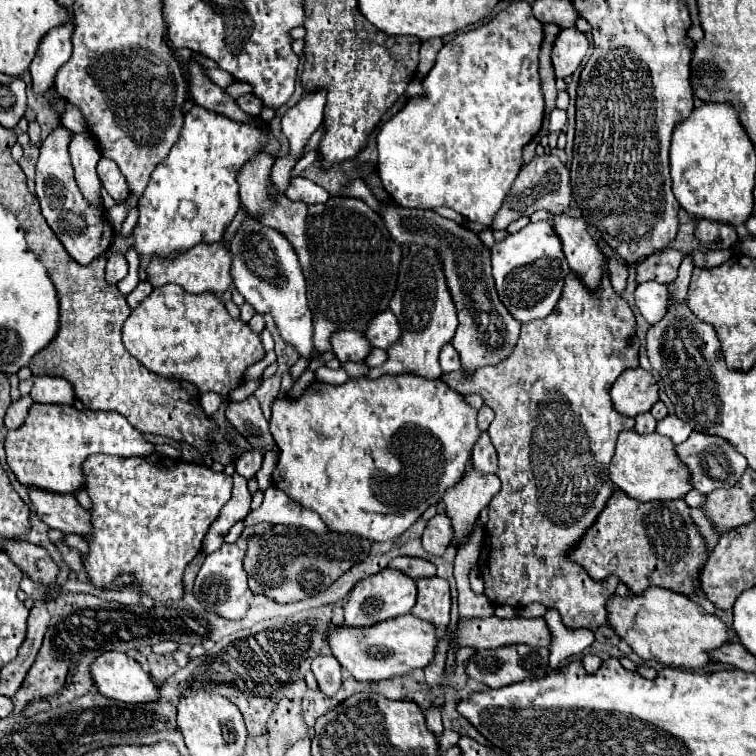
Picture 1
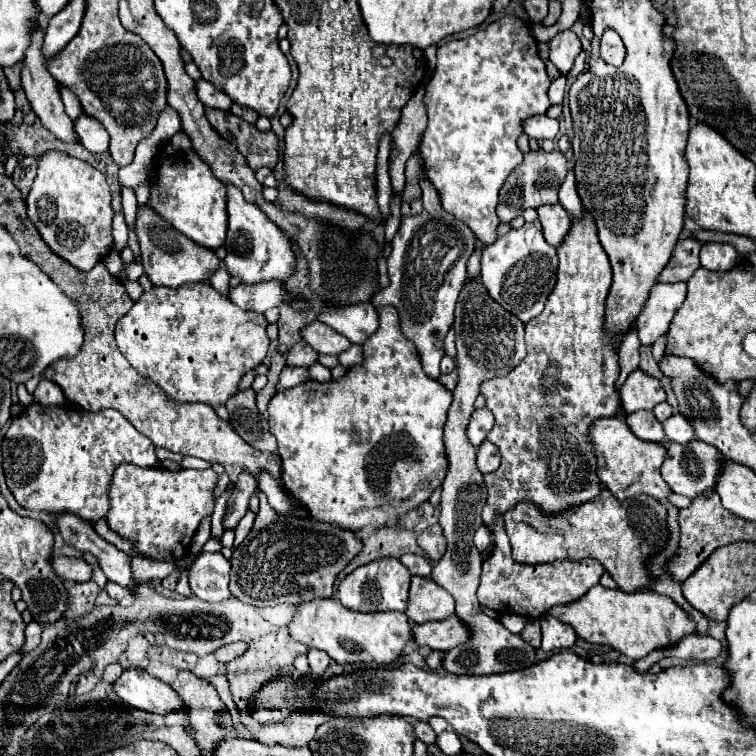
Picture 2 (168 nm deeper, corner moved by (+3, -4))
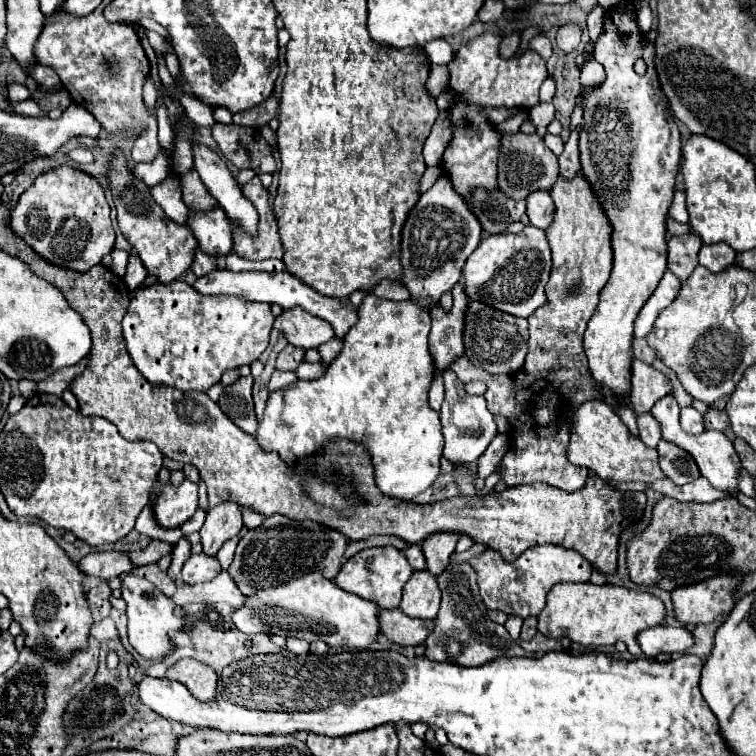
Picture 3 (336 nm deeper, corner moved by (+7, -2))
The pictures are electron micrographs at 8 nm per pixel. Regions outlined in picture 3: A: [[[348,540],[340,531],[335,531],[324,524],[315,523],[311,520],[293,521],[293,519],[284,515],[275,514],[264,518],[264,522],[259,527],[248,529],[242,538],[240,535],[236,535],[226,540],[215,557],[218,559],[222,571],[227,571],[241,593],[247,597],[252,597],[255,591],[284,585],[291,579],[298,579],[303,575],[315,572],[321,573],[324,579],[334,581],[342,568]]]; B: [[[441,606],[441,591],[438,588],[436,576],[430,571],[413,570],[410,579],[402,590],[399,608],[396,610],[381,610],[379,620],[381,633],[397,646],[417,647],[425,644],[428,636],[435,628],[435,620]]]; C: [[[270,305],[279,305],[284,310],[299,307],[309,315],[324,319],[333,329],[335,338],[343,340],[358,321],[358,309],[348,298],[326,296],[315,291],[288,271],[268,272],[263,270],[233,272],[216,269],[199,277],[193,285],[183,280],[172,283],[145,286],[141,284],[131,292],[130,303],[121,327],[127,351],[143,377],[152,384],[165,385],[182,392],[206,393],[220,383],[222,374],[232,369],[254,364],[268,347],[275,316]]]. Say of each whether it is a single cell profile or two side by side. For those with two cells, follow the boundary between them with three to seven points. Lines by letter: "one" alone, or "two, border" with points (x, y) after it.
A: two, border (241, 538), (235, 547), (233, 559), (227, 570)
B: two, border (399, 607), (409, 616), (434, 620)
C: two, border (193, 285), (204, 294), (232, 295), (256, 302), (265, 302), (269, 306)

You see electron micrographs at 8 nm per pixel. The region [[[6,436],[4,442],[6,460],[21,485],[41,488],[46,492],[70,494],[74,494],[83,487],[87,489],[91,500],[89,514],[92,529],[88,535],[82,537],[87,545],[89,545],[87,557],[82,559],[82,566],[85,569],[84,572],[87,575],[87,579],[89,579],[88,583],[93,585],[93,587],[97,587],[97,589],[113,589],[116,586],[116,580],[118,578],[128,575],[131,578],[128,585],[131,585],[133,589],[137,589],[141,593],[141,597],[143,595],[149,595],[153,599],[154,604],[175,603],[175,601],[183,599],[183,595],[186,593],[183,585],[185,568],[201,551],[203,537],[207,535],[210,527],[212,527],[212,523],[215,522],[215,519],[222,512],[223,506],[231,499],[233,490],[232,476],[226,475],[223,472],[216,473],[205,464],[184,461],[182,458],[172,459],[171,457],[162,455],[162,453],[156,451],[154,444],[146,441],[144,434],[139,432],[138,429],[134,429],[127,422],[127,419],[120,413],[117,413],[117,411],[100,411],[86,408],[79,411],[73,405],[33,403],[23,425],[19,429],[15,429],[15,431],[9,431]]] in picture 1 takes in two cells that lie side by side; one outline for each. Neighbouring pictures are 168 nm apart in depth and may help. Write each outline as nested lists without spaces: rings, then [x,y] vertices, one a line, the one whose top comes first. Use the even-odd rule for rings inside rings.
[[[33,403],[23,425],[6,436],[6,460],[19,483],[54,493],[74,494],[84,487],[82,464],[91,455],[145,457],[155,450],[117,411],[79,411],[73,405]]]
[[[156,451],[141,456],[94,454],[82,464],[84,488],[91,500],[91,532],[82,537],[88,546],[83,569],[87,579],[97,589],[113,589],[116,580],[130,576],[128,585],[143,595],[149,595],[154,604],[175,603],[183,599],[185,568],[201,551],[203,537],[231,499],[232,476],[216,473],[205,464],[172,459]]]

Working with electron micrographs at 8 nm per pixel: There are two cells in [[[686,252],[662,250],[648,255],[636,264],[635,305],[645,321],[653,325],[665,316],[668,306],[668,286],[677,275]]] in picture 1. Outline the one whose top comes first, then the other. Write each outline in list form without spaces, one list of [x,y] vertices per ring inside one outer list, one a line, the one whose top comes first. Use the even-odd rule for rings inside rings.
[[[676,249],[662,250],[648,255],[636,264],[636,283],[656,281],[661,284],[672,284],[677,275],[679,265],[686,256],[686,252]]]
[[[650,280],[637,284],[634,304],[650,325],[659,322],[665,316],[668,306],[668,286]]]

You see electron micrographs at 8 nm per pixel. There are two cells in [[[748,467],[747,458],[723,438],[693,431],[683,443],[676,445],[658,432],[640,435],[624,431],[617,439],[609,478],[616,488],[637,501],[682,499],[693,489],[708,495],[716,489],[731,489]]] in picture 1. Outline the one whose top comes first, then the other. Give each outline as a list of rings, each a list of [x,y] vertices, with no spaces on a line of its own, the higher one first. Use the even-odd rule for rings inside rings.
[[[624,431],[617,439],[613,459],[609,465],[609,478],[616,488],[637,501],[668,501],[682,499],[694,489],[689,468],[679,460],[676,446],[668,437],[658,432],[640,435],[634,431]]]
[[[693,431],[686,441],[676,445],[675,451],[679,455],[679,460],[683,461],[683,464],[689,468],[694,489],[704,495],[708,495],[716,489],[731,489],[732,485],[739,481],[739,478],[742,477],[748,467],[745,456],[741,455],[726,440],[715,435]]]

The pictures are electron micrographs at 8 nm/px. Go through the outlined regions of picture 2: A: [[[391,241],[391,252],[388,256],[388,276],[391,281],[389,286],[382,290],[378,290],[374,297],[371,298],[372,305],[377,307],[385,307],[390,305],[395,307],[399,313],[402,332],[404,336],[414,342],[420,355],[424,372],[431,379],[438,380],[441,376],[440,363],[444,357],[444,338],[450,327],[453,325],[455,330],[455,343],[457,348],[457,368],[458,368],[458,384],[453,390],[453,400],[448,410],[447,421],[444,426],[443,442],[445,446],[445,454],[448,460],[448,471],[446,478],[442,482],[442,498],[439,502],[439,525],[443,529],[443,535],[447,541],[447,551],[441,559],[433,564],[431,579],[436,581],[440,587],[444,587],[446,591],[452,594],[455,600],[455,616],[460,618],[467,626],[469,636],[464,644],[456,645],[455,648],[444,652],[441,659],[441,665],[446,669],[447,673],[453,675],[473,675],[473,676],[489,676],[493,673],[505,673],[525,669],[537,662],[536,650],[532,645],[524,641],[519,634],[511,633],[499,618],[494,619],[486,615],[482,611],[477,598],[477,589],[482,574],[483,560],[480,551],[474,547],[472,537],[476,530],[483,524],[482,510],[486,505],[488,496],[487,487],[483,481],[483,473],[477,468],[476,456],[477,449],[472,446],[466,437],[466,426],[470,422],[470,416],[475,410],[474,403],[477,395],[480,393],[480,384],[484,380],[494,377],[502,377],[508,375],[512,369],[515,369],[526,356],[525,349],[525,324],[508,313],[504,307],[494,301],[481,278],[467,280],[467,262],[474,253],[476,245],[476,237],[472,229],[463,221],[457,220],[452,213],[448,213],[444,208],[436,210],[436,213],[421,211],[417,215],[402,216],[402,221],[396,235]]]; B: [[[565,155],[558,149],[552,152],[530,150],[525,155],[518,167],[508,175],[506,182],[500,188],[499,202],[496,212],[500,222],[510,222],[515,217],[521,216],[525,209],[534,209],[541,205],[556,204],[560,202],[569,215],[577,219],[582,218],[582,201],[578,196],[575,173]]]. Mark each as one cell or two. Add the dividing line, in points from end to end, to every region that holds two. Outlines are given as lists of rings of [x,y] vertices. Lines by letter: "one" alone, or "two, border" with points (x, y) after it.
A: two, border (466, 279), (456, 299), (453, 324)
B: two, border (570, 165), (558, 187), (557, 199), (559, 201)

